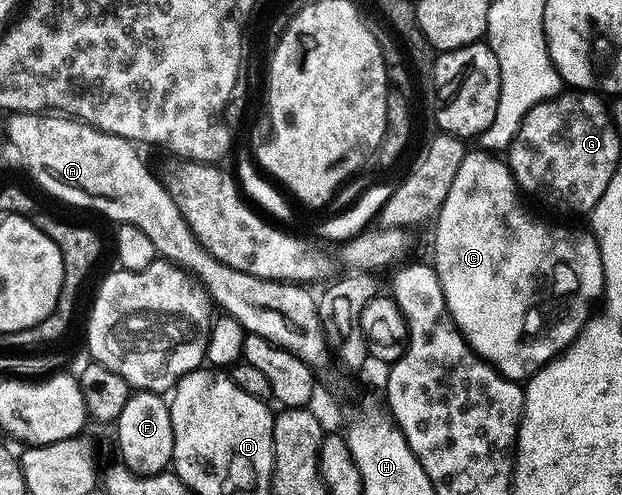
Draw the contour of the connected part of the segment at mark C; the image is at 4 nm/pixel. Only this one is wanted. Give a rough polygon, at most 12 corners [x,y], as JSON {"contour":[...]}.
{"contour":[[466,151],[433,228],[455,326],[528,381],[605,290],[592,231]]}

